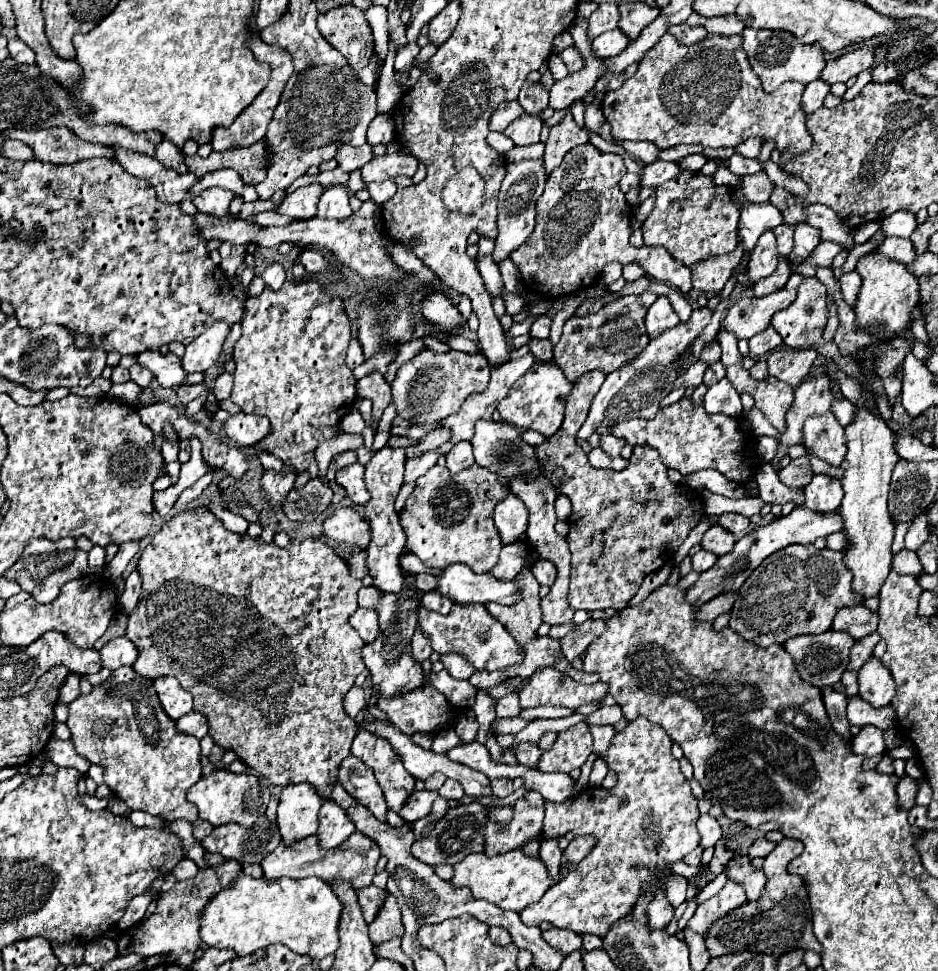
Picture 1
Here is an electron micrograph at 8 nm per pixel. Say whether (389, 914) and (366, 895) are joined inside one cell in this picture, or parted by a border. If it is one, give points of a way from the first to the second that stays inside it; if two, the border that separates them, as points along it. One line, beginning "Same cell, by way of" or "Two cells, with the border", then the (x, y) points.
Two cells, with the border (369, 924), (372, 921), (374, 921), (374, 919), (377, 917), (378, 911), (381, 909), (382, 903), (385, 901), (387, 892)

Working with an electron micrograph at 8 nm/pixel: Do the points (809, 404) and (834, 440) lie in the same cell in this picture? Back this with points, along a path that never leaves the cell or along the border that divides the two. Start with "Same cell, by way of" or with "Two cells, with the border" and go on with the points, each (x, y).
Two cells, with the border (803, 440), (803, 426), (805, 425), (806, 419), (814, 415), (821, 415), (822, 413), (831, 410)

